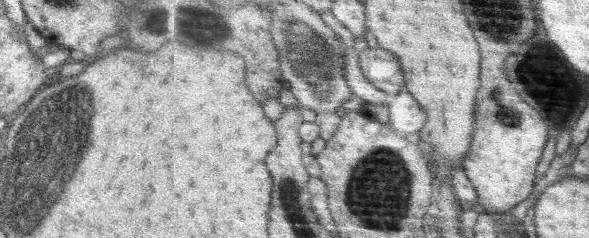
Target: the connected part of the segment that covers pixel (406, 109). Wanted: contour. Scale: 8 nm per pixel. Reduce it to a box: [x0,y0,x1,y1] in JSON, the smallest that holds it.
[390,92,428,137]

